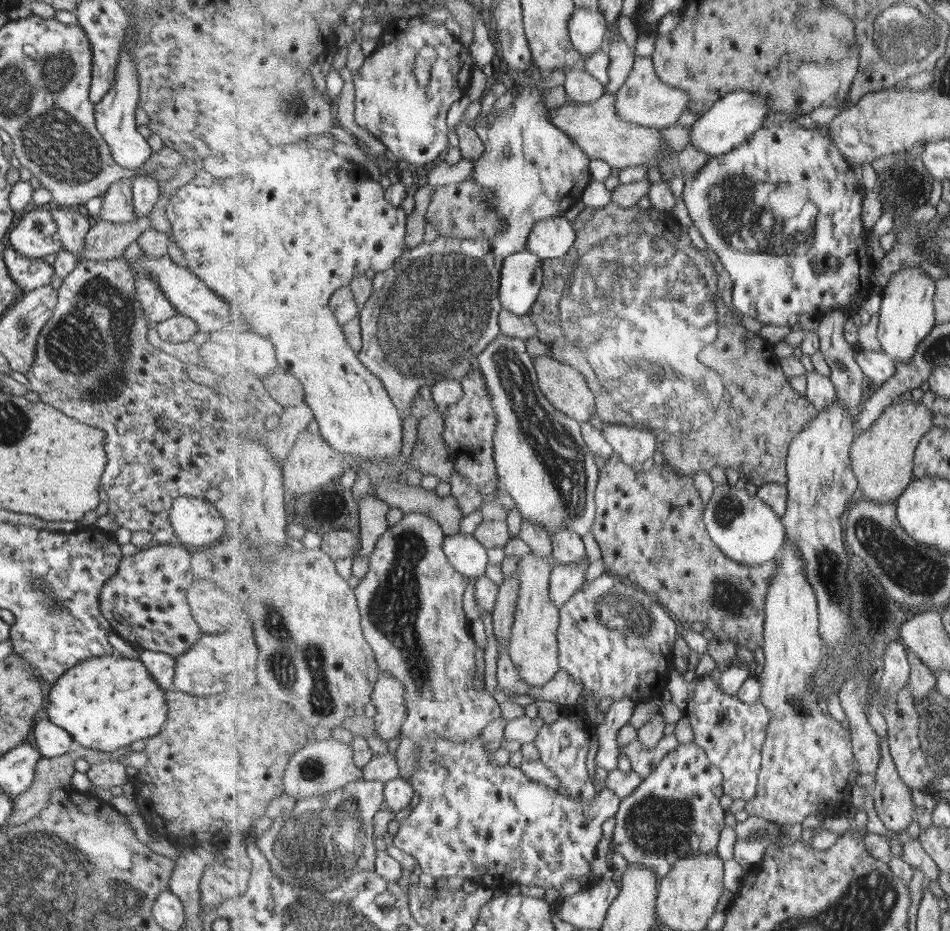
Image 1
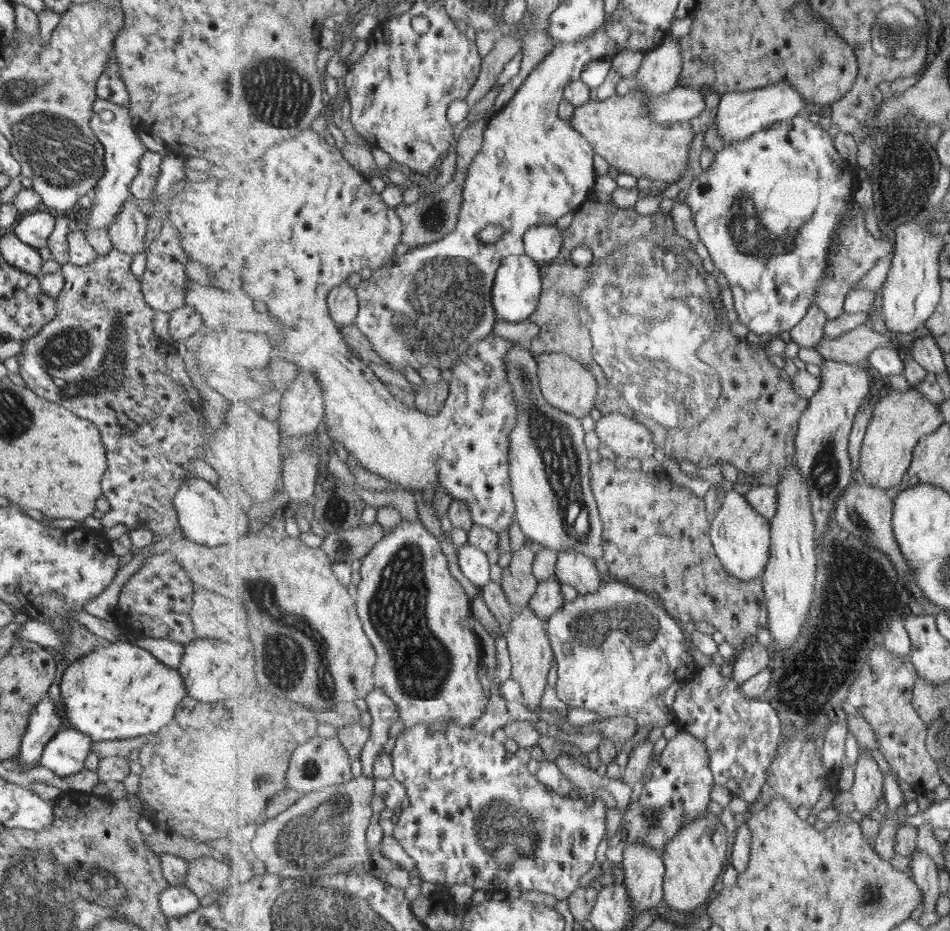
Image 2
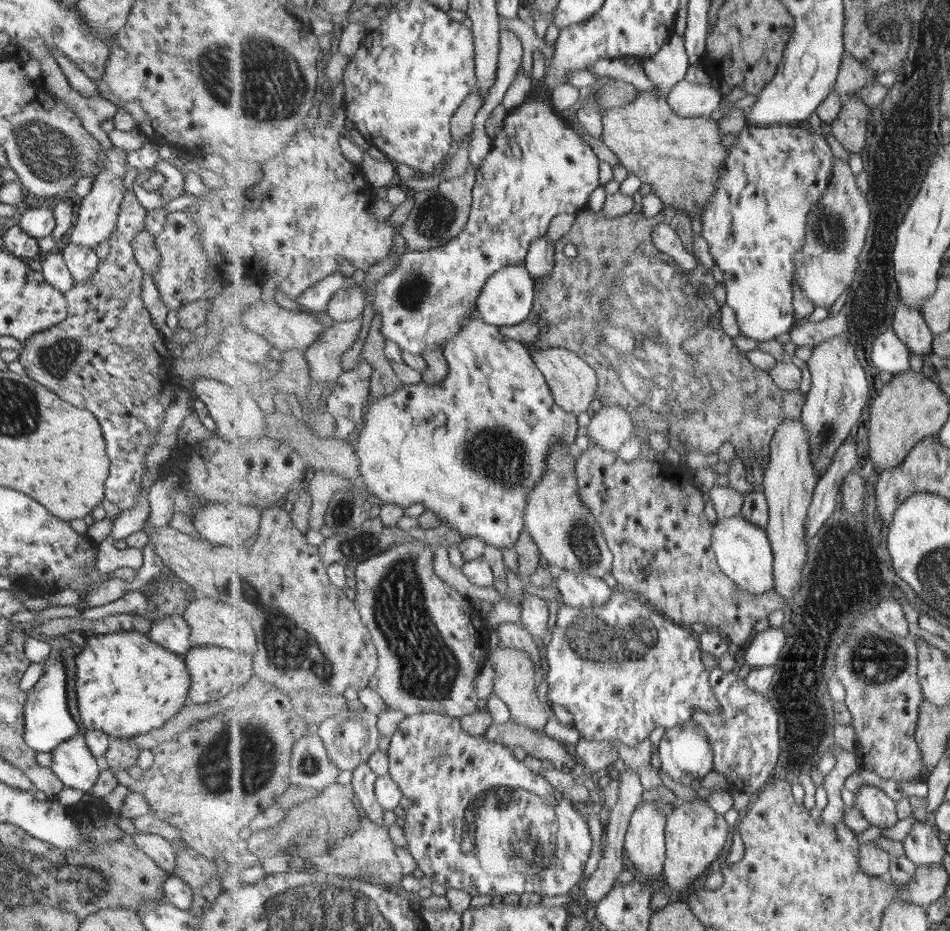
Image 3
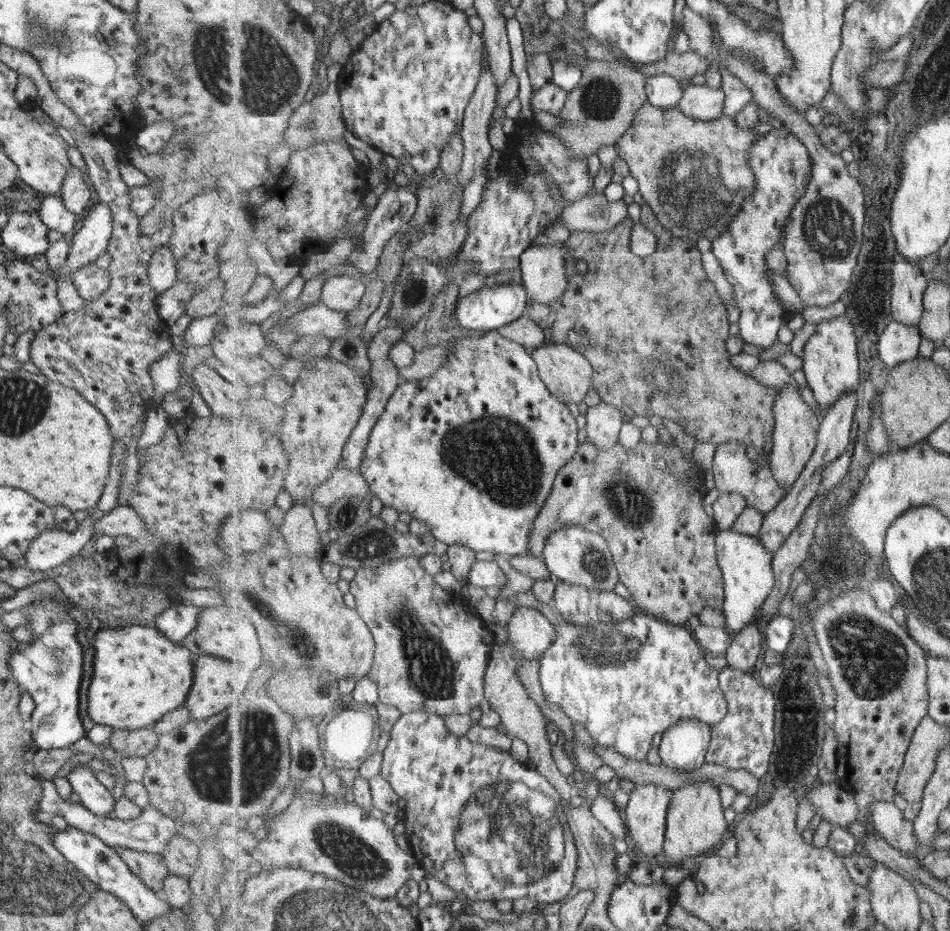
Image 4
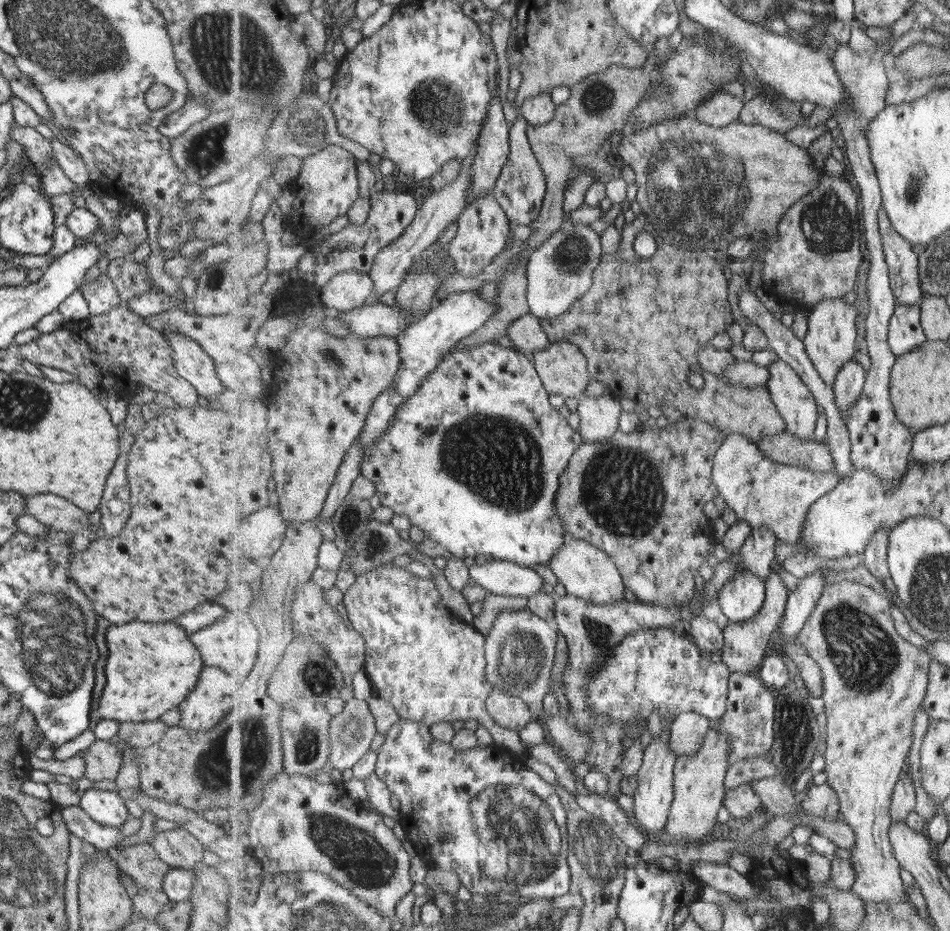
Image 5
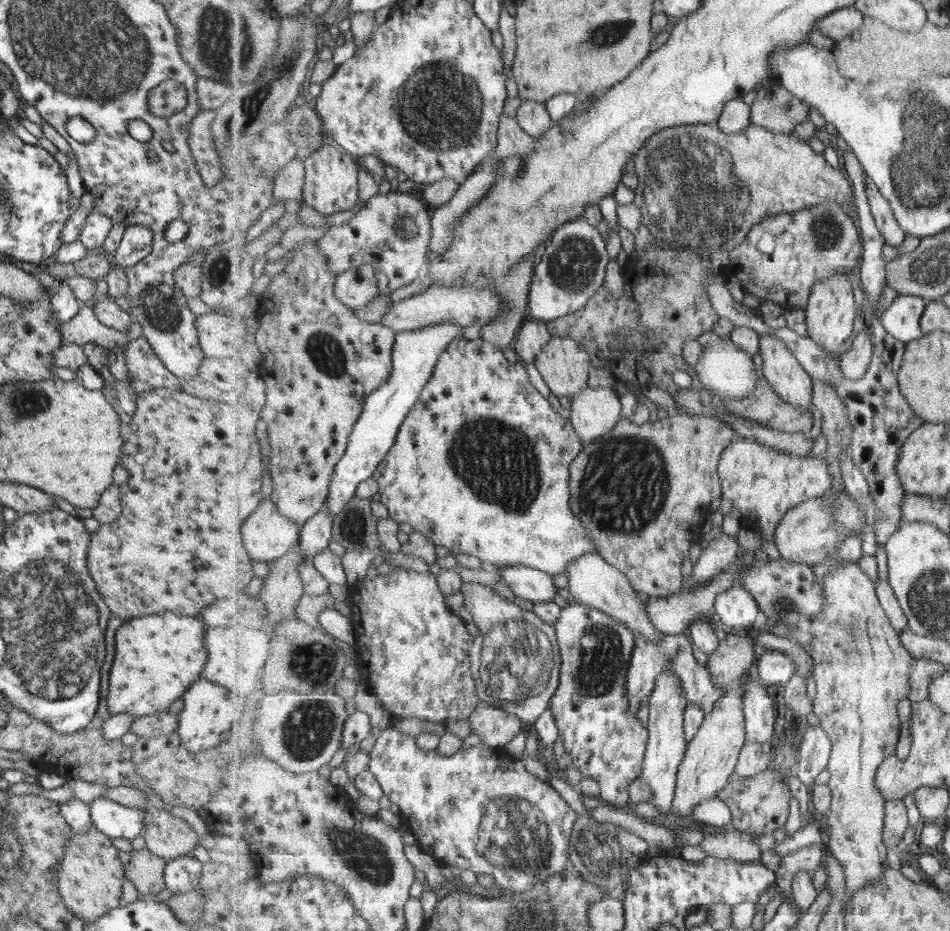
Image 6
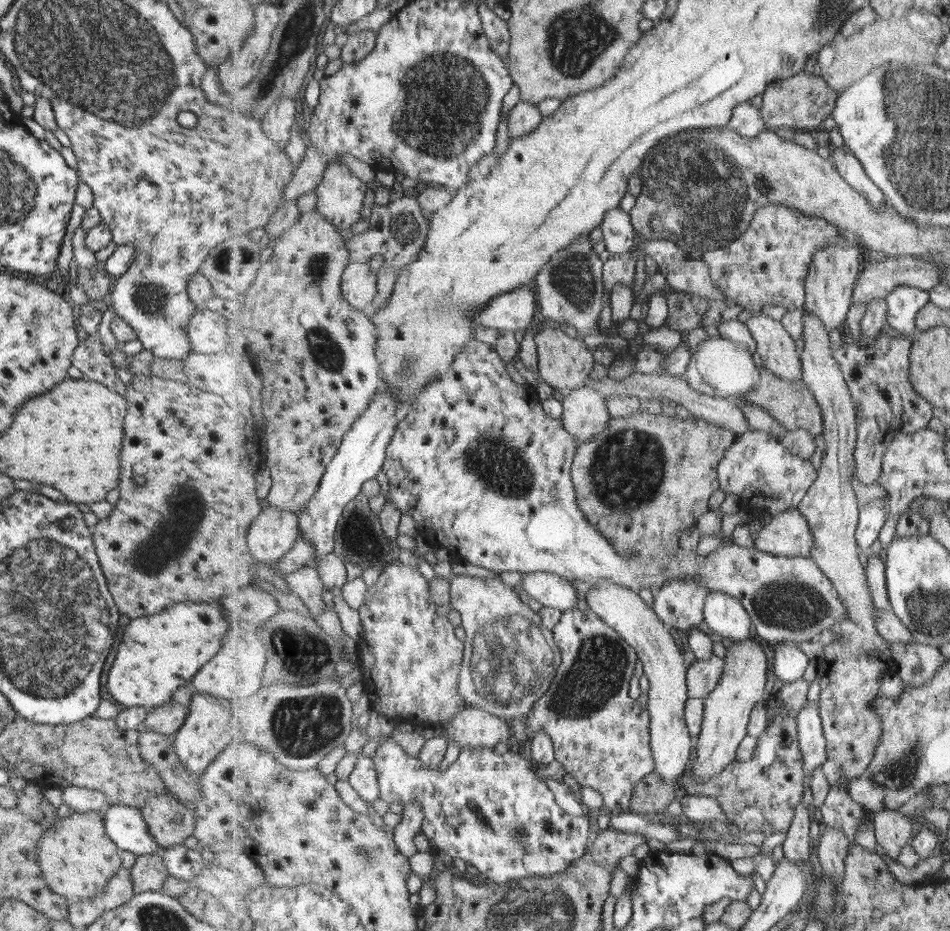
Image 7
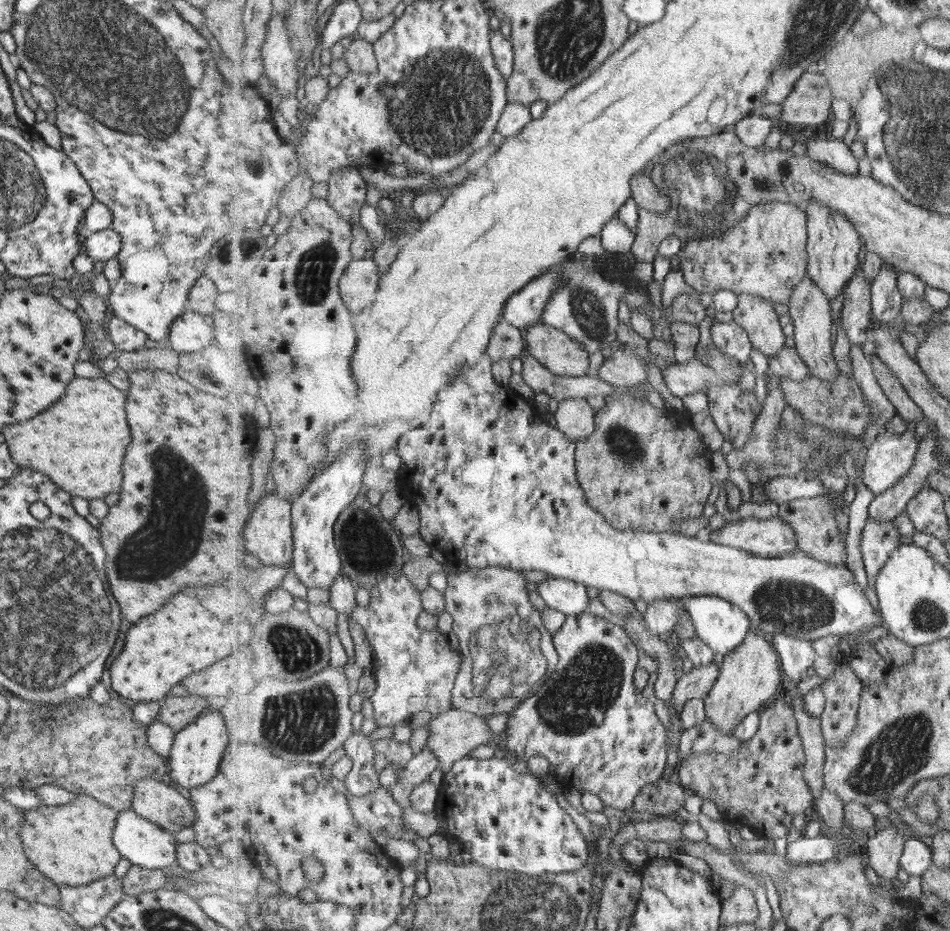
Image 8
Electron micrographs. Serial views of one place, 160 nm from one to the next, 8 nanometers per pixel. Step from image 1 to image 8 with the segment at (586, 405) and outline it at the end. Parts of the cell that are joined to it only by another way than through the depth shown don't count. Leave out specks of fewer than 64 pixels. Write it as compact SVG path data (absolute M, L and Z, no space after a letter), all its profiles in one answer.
M541 322L525 331L525 339L526 353L531 353L553 374L574 378L592 373L586 346L563 330Z

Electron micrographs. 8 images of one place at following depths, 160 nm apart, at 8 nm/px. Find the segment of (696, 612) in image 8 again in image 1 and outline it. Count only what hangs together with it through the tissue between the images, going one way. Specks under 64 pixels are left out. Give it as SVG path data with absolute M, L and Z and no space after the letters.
M728 481L713 489L704 520L711 539L731 560L759 566L777 558L786 544L787 530L775 511L759 495L751 495L745 489L735 488Z

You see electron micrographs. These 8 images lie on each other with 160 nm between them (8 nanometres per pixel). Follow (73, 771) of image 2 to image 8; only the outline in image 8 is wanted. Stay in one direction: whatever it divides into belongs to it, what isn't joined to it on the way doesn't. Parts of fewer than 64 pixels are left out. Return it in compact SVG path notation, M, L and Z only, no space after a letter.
M131 810L119 811L116 814L112 830L112 843L121 858L143 870L163 870L167 867L176 867L175 845L177 842L173 839L173 833L137 816Z

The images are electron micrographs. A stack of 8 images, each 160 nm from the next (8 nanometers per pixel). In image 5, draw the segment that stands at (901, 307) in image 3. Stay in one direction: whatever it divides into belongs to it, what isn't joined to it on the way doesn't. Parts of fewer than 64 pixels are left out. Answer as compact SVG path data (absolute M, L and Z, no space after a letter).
M883 206L879 211L879 220L882 239L884 242L885 258L889 267L890 283L895 298L897 299L898 304L904 304L905 306L918 304L925 295L922 289L924 280L919 272L920 254L913 252L913 250L911 250L911 242L906 238L903 238L903 236L895 230L895 227Z

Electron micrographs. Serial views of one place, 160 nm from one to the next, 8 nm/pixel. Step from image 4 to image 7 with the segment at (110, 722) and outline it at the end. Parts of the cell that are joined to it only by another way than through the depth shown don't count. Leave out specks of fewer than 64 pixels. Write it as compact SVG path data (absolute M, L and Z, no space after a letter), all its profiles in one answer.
M177 602L156 612L155 614L135 618L131 620L123 634L121 634L121 644L117 646L119 650L115 652L115 660L107 672L105 680L107 692L112 700L119 705L119 708L129 708L131 706L143 706L147 709L161 706L171 700L171 694L187 684L193 674L211 658L221 646L221 638L225 634L227 624L233 624L227 621L222 614L222 610L213 610L207 603L203 602Z

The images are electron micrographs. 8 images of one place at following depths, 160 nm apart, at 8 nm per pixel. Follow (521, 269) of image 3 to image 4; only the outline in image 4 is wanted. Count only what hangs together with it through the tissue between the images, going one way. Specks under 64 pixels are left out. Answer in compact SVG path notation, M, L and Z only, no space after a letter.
M512 281L503 282L492 287L483 286L477 293L460 298L456 310L456 321L461 327L471 330L494 331L511 324L523 316L529 309L528 292L525 292L523 284Z

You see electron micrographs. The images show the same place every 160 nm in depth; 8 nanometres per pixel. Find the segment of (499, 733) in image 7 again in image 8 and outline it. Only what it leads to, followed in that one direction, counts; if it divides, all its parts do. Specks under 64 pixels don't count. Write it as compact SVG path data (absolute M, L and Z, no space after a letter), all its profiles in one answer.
M453 708L440 714L437 718L431 718L427 747L431 747L431 750L437 755L440 760L440 768L446 775L450 772L455 762L469 756L469 753L473 752L475 748L487 744L491 740L491 736L496 738L491 734L487 716Z

